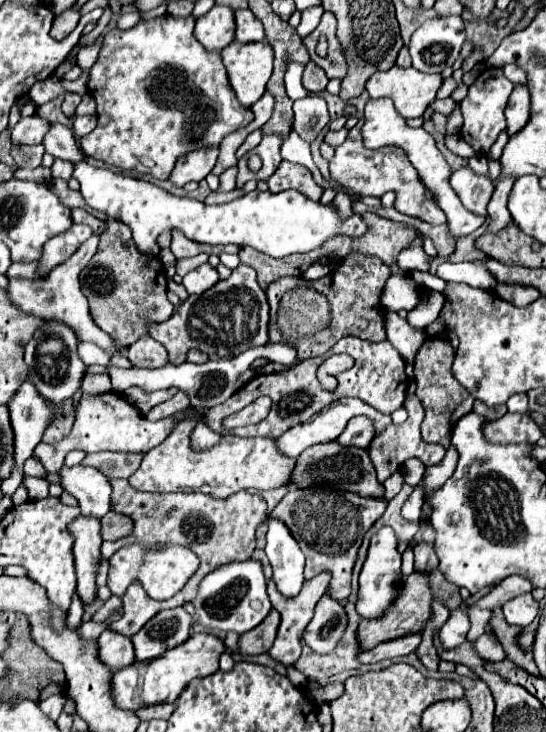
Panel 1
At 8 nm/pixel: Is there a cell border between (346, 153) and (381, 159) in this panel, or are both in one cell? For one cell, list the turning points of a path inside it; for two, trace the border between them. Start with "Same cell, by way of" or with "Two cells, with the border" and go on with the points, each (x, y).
Same cell, by way of (362, 151)

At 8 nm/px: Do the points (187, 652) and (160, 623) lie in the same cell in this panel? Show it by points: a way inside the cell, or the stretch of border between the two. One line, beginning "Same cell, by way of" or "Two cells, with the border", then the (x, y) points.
Two cells, with the border (136, 661), (152, 661), (153, 658), (161, 657), (167, 650), (172, 650), (175, 646), (181, 645), (185, 640), (188, 640), (192, 634)

